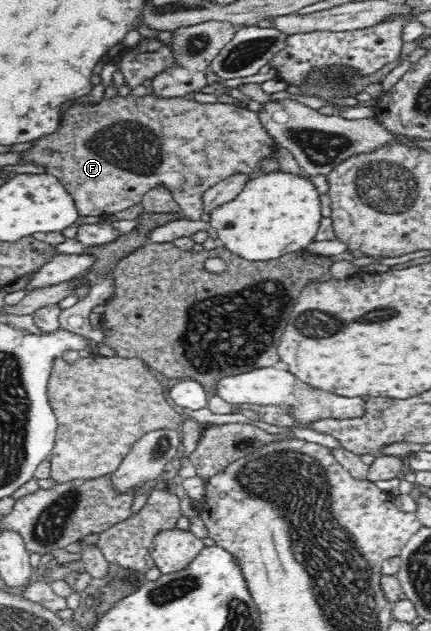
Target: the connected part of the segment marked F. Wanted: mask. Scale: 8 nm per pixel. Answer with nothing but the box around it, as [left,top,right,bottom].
[19,95,280,220]

